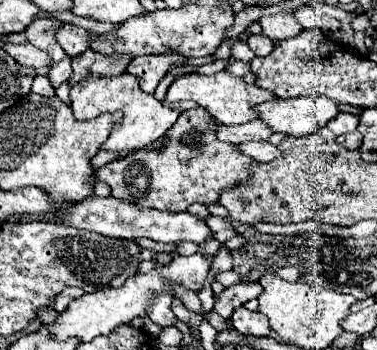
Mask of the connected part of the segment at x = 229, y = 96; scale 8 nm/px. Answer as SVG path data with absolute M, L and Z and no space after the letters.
M221 71L221 73L215 73L215 75L199 75L199 73L191 73L191 75L183 75L183 77L177 77L171 87L167 89L167 95L165 95L165 101L169 103L175 103L175 101L181 101L181 99L189 99L189 101L195 101L199 107L207 109L219 123L245 123L249 119L255 119L253 115L253 107L271 99L273 93L267 91L267 89L261 89L257 85L247 85L241 77L235 77L231 75L229 71Z

